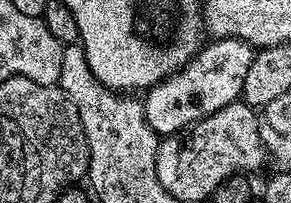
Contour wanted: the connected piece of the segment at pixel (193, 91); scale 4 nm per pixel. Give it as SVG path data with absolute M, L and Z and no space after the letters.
M217 39L210 43L209 47L201 46L196 57L189 60L183 68L166 76L160 83L147 88L148 96L143 96L142 99L144 116L149 125L156 130L157 136L167 137L183 132L191 128L192 124L197 123L199 119L218 113L218 109L237 102L243 96L246 73L250 73L250 65L254 58L254 47L240 39Z

